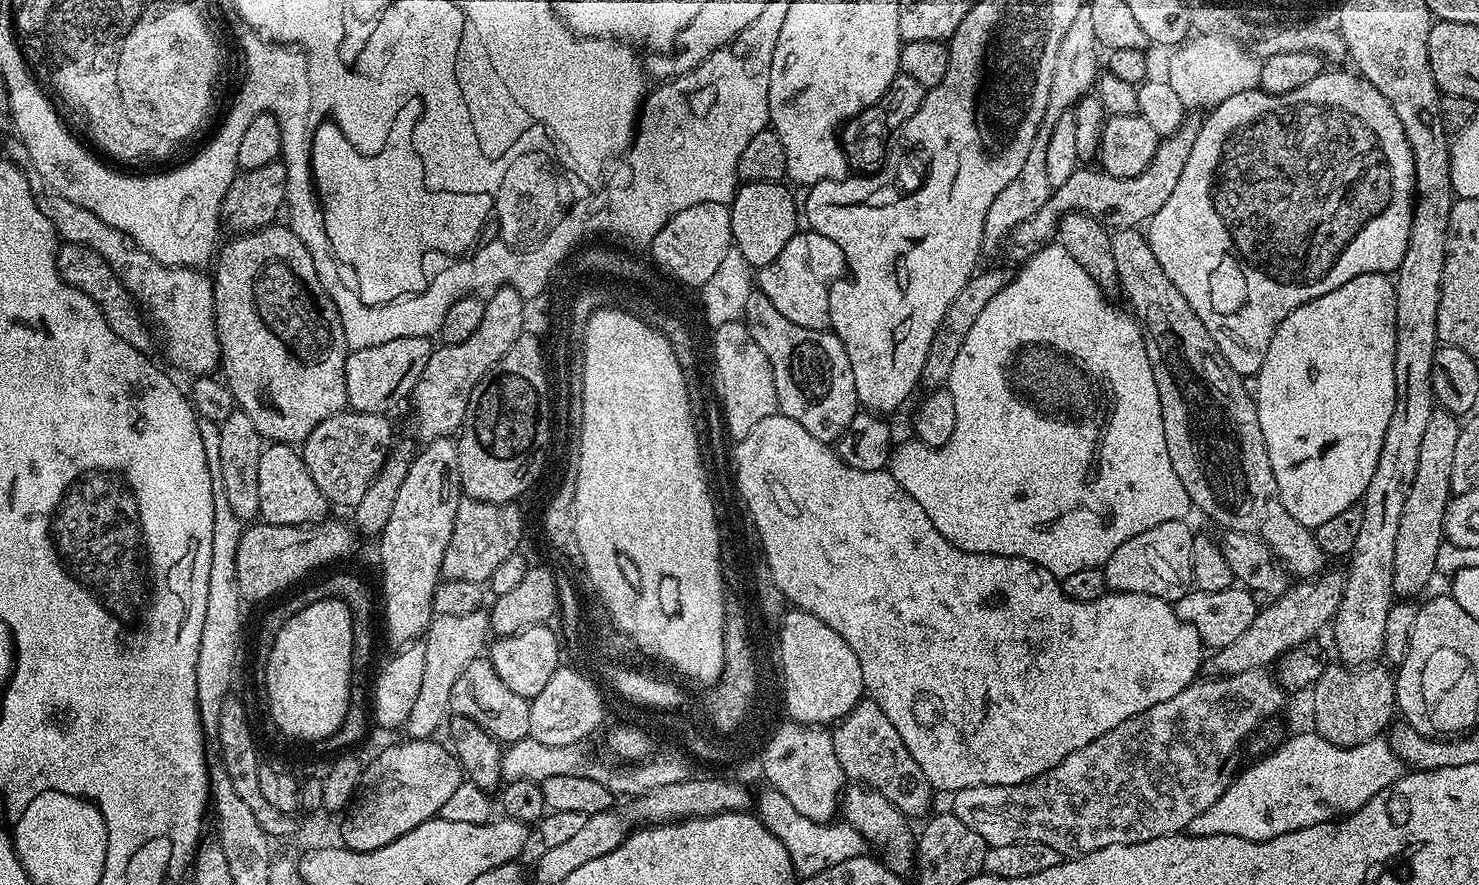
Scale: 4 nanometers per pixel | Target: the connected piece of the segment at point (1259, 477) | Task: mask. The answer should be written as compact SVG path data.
M1140 228L1115 229L1110 235L1110 254L1114 254L1114 266L1120 279L1119 291L1124 292L1125 298L1132 303L1131 311L1134 313L1136 323L1140 325L1140 336L1146 346L1146 358L1150 358L1150 370L1154 370L1154 386L1158 386L1158 398L1162 406L1162 430L1166 434L1166 450L1170 454L1170 466L1174 470L1174 474L1178 474L1178 482L1182 482L1182 486L1186 486L1186 494L1192 499L1192 508L1195 511L1205 512L1214 523L1221 524L1221 529L1230 532L1248 532L1252 536L1258 537L1263 544L1268 545L1273 557L1279 561L1285 573L1292 575L1293 572L1296 578L1315 578L1321 575L1326 568L1326 564L1324 564L1326 557L1318 546L1315 531L1302 526L1302 522L1294 519L1286 510L1286 506L1282 506L1282 498L1278 494L1278 482L1274 482L1274 470L1270 466L1266 442L1262 438L1262 426L1258 422L1256 401L1249 385L1247 388L1244 385L1247 383L1228 365L1226 358L1218 350L1214 338L1210 338L1206 326L1202 326L1198 314L1194 314L1194 310L1190 310L1190 302L1186 302L1186 298L1182 298L1182 290L1178 290L1178 286L1174 286L1174 282L1170 282L1170 278L1166 274L1166 270L1162 270L1158 258L1154 258L1154 250L1148 245L1147 235Z

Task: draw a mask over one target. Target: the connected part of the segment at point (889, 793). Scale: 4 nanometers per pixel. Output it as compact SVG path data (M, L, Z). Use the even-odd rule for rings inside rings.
M861 698L841 720L836 721L831 729L834 742L834 755L842 766L849 781L872 788L882 798L886 798L905 817L920 816L932 804L934 789L932 783L922 774L922 766L914 762L910 750L898 738L894 722L882 714L882 706L870 698Z

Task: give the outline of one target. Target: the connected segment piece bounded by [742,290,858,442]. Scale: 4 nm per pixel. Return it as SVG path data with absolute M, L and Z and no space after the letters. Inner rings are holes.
M759 290L751 291L746 299L742 320L747 324L754 342L762 346L762 354L766 354L772 367L779 415L794 418L794 422L798 422L798 426L803 426L805 430L810 430L814 438L825 442L839 440L856 416L858 401L854 390L854 370L850 370L850 358L835 332L810 330L806 326L798 326L798 322L790 322L790 318L782 318L782 314L778 314L778 309L774 307L774 302L770 302L770 298L766 298L766 294Z

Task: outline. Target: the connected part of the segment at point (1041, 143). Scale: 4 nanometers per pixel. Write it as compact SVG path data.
M1081 10L1070 22L1068 28L1059 33L1060 45L1055 45L1051 53L1052 77L1050 78L1050 94L1046 102L1044 120L1036 131L1036 137L1032 143L1030 154L1026 154L1026 162L1022 162L1022 170L1014 182L1007 184L1003 190L990 202L990 210L986 210L986 222L984 223L984 239L1007 241L1012 231L1018 226L1018 222L1026 222L1030 214L1040 210L1050 197L1052 197L1052 183L1046 174L1046 146L1050 140L1052 127L1058 122L1058 118L1064 112L1069 111L1080 101L1081 97L1089 95L1093 91L1098 79L1096 72L1096 52L1098 45L1094 38L1094 26L1090 26L1090 18L1087 11Z

